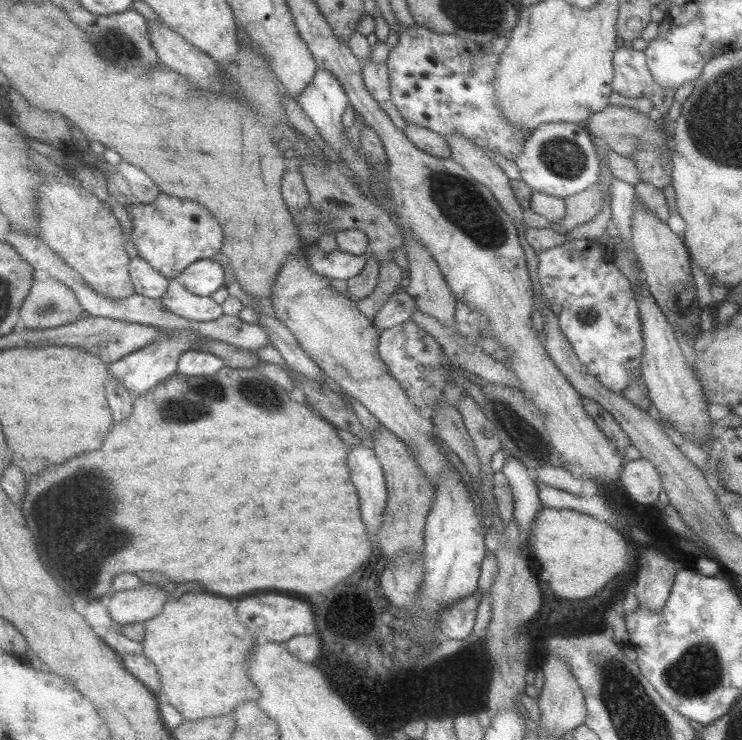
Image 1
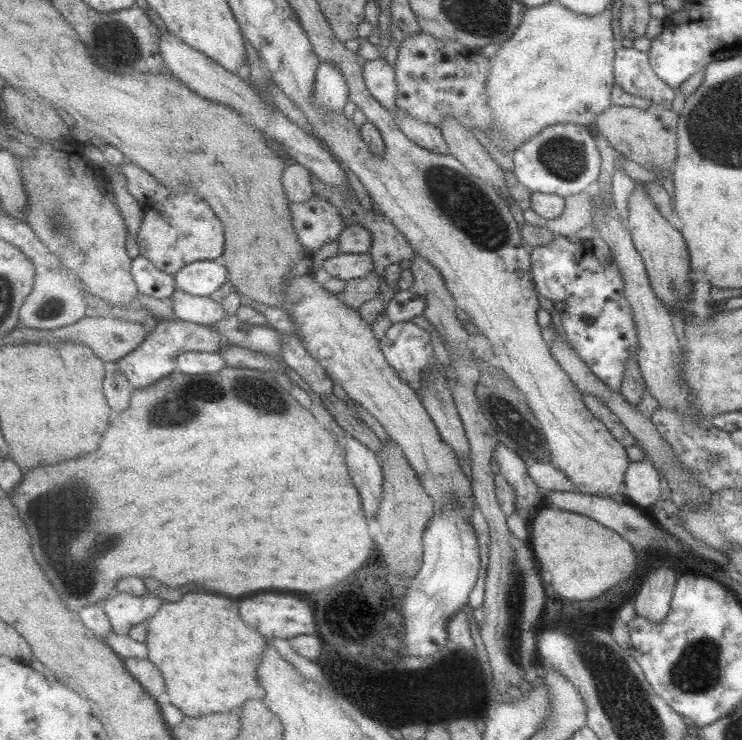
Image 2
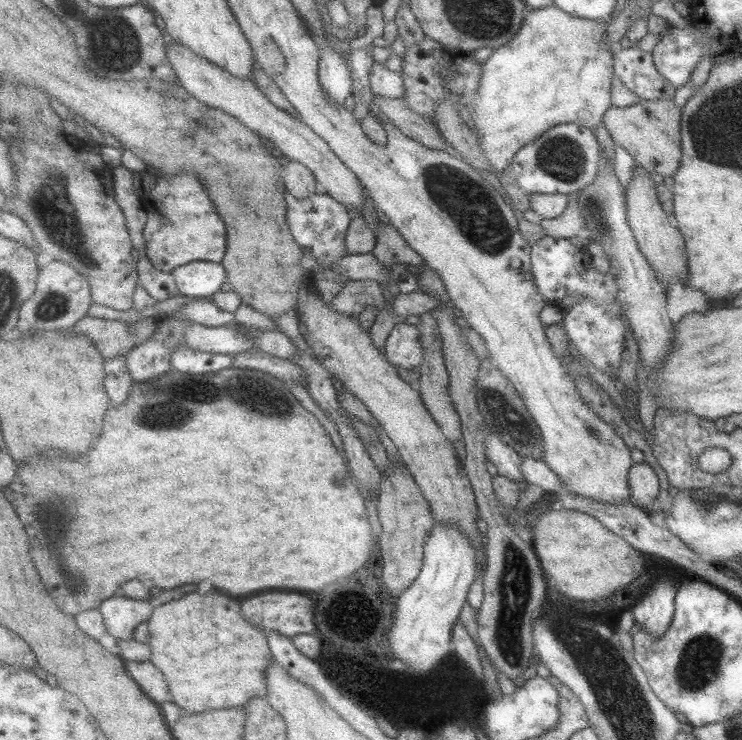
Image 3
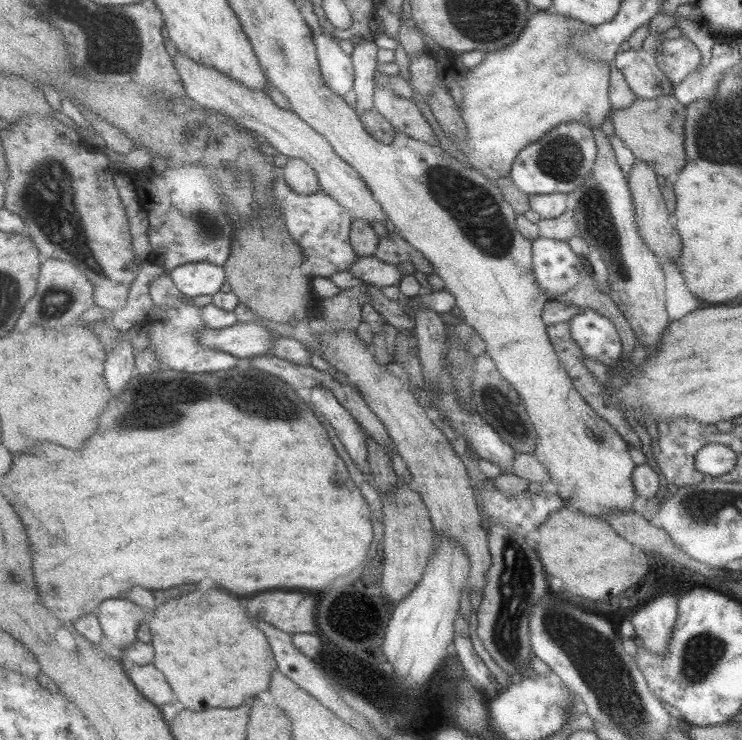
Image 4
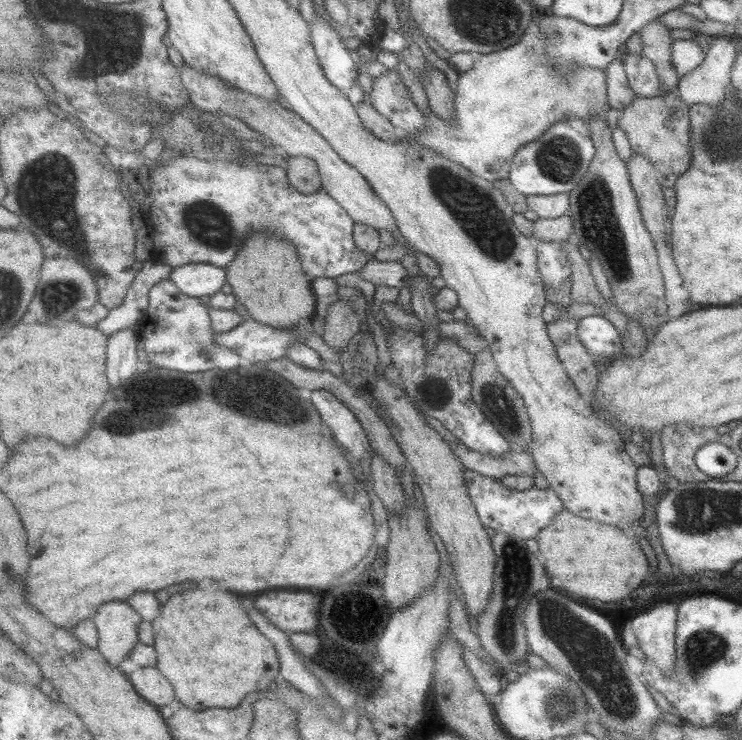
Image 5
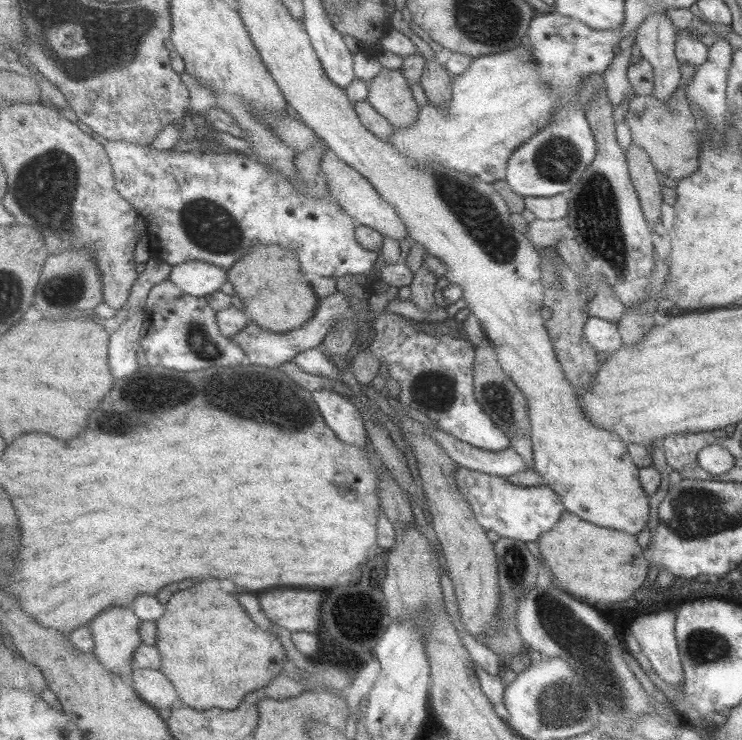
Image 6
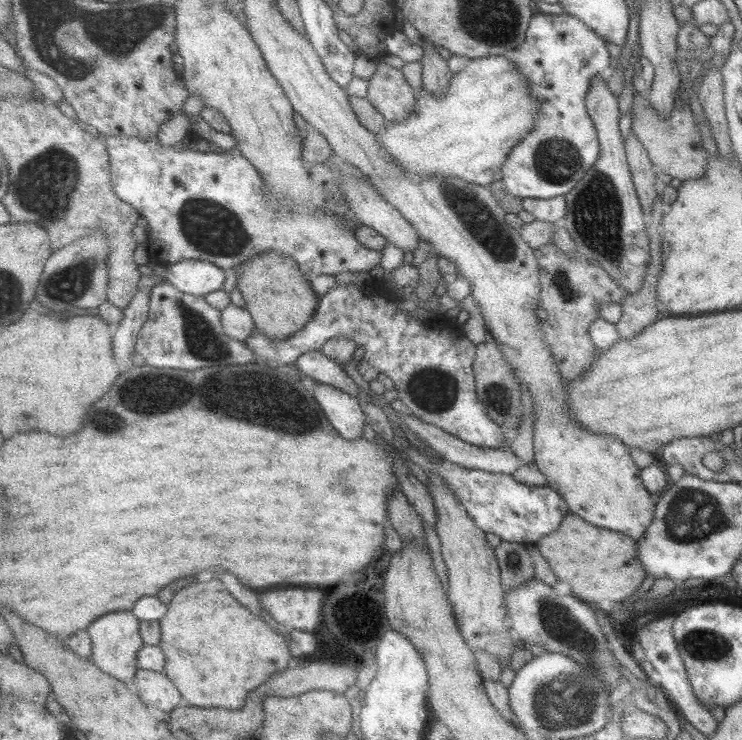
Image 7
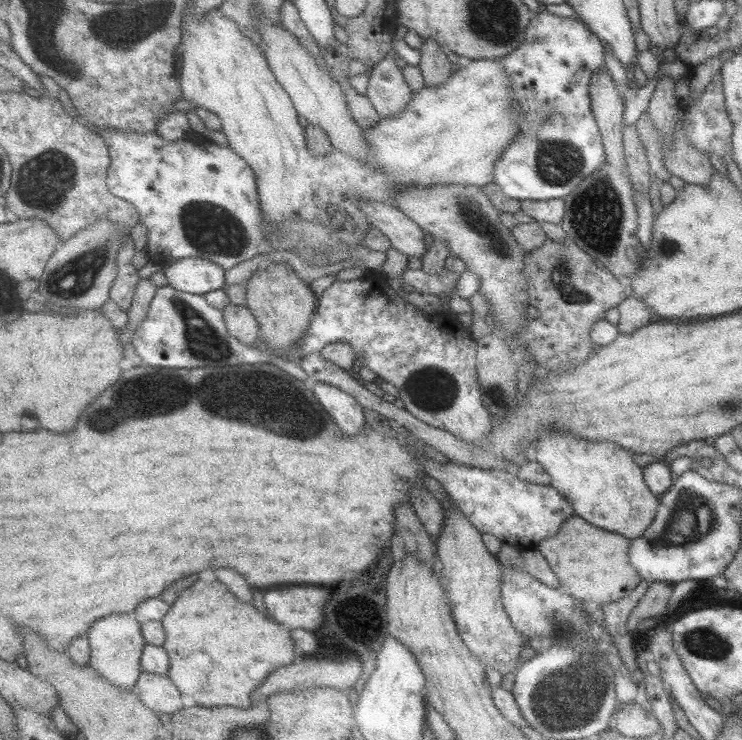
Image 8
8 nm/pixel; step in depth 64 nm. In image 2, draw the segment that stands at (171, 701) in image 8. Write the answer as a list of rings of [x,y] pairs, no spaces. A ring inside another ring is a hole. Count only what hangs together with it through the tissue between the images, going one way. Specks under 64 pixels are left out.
[[[133,657],[125,660],[128,671],[139,681],[161,704],[169,704],[171,698],[165,686],[164,676],[159,667],[149,658]]]

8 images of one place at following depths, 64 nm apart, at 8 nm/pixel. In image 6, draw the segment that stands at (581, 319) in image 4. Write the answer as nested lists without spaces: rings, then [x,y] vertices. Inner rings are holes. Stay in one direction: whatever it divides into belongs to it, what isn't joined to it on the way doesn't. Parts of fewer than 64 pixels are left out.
[[[587,317],[582,326],[585,342],[600,356],[607,355],[622,347],[617,327],[611,321]]]

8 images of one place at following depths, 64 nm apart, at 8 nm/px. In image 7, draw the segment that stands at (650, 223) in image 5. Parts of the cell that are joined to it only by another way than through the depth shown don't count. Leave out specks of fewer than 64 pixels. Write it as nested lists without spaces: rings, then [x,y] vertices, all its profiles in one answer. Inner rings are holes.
[[[629,131],[624,139],[624,151],[641,210],[649,219],[651,206],[653,206],[655,196],[657,196],[655,191],[656,176],[651,170],[652,163],[641,143],[634,138],[632,131]]]

